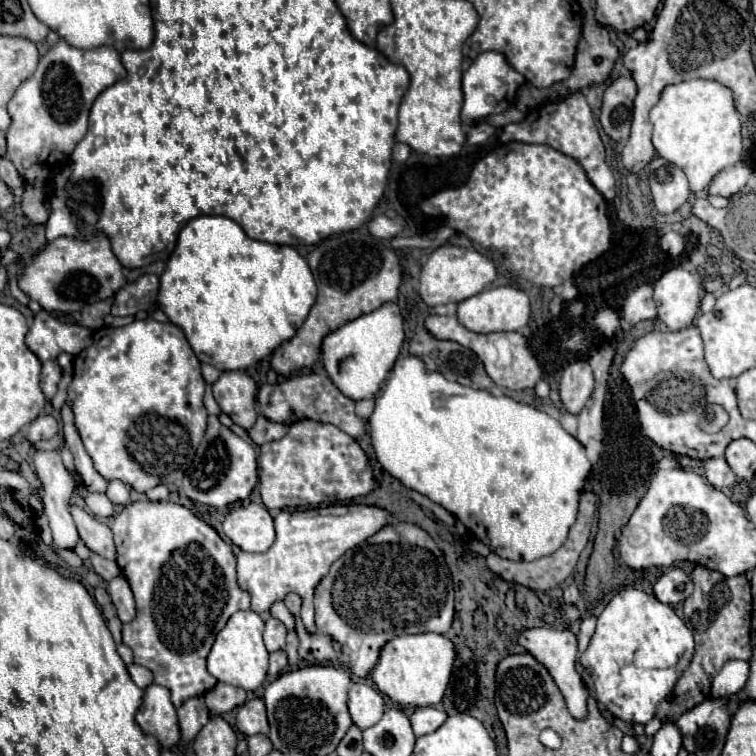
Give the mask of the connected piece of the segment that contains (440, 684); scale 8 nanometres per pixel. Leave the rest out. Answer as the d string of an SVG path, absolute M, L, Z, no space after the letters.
M421 633L421 635L401 635L387 641L381 647L377 665L371 671L371 679L377 689L387 695L393 703L401 707L427 707L437 705L447 689L451 669L453 669L453 643L445 635L437 633Z

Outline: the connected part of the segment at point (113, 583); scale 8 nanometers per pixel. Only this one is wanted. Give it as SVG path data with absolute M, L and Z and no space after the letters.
M123 577L111 579L111 581L107 583L107 591L109 591L111 599L113 599L113 605L117 607L119 619L121 619L123 623L133 621L133 619L135 619L135 613L137 613L137 609L135 609L133 591L131 591L131 587L129 587L127 579L123 579Z

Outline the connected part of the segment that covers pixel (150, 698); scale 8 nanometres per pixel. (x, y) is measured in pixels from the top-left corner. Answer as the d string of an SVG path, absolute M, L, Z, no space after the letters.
M149 685L145 689L145 701L137 713L137 723L145 733L157 737L165 749L171 749L181 739L177 711L169 699L169 689L161 685Z

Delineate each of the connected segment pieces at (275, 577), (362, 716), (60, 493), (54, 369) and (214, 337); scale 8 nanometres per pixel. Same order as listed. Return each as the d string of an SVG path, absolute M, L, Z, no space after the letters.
M333 505L325 509L307 509L307 511L287 511L283 509L275 517L275 527L277 527L277 537L275 543L265 551L265 553L247 553L241 551L237 555L237 583L241 589L245 589L251 597L251 609L255 613L267 613L269 607L283 599L287 593L295 591L303 597L305 609L311 607L311 623L313 623L313 589L321 581L323 575L327 575L329 567L351 547L357 543L363 543L369 535L377 533L387 521L389 513L379 507L369 507L369 505Z
M353 683L349 689L349 713L357 727L367 729L381 719L385 711L381 693L367 683Z
M35 451L33 453L33 467L35 467L35 473L41 479L41 485L45 491L43 505L45 505L45 515L49 517L49 525L53 531L53 543L59 549L73 549L75 543L79 541L79 533L77 533L77 527L75 527L73 517L69 513L69 501L71 501L81 477L79 477L79 473L71 473L65 469L59 451Z
M45 361L43 371L41 371L41 389L47 399L55 395L59 379L61 379L61 367L57 365L57 361Z
M199 215L179 233L177 247L159 277L157 301L169 321L183 329L201 363L209 363L219 371L237 371L255 365L285 343L297 331L297 323L309 313L315 297L317 285L309 265L293 247L255 241L229 217Z

